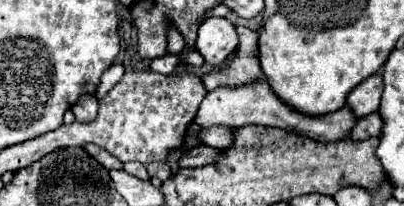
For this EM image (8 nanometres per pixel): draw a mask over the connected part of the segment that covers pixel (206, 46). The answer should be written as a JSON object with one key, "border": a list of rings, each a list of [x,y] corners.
{"border":[[[209,17],[199,27],[197,51],[209,65],[221,65],[237,49],[235,25],[225,17]]]}

